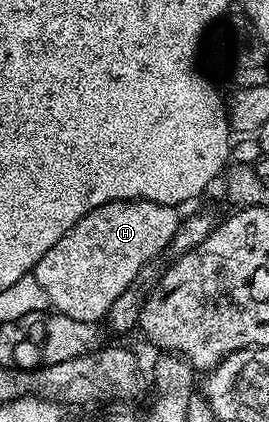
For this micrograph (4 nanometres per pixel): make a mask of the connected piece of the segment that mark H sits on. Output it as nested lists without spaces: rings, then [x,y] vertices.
[[[147,199],[112,201],[92,209],[34,266],[33,276],[44,289],[47,304],[81,323],[105,320],[116,297],[134,286],[136,273],[169,248],[180,222],[179,208]]]

